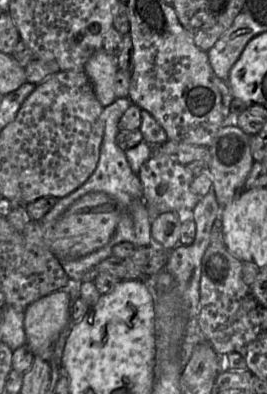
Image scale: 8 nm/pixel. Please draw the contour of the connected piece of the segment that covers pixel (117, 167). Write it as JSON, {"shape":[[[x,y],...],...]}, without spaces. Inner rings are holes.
{"shape":[[[127,97],[116,98],[111,104],[103,108],[104,134],[100,147],[100,156],[97,166],[88,179],[77,189],[66,196],[57,199],[55,205],[43,216],[39,222],[50,223],[60,217],[76,200],[91,192],[103,192],[112,197],[122,208],[127,208],[131,201],[142,199],[142,185],[138,174],[135,174],[126,159],[125,151],[116,144],[116,135],[119,132],[119,120],[126,109],[132,104]]]}

